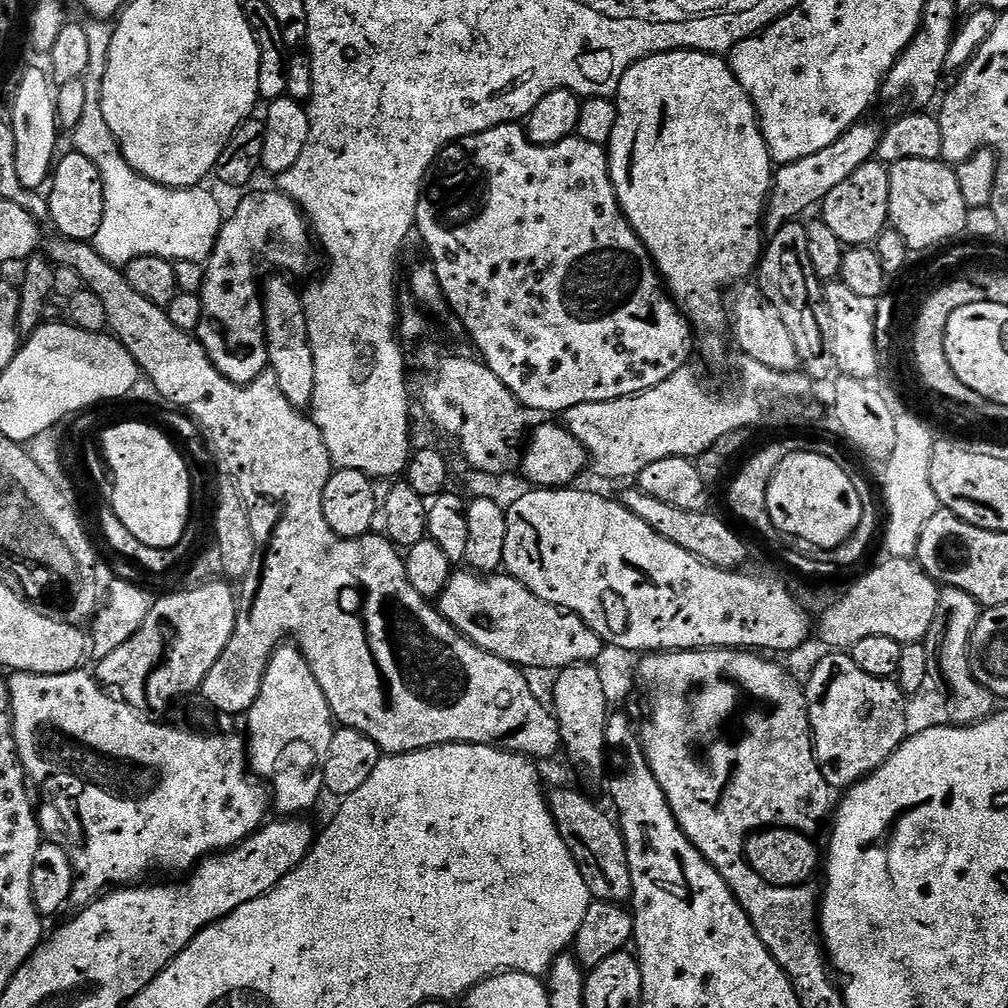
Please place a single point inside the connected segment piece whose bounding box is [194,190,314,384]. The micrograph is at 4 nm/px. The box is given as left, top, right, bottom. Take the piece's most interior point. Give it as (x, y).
(268, 225)

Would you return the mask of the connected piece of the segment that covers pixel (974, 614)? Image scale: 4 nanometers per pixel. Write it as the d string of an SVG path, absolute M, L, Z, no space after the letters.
M947 586L940 588L940 601L930 630L922 641L926 650L927 674L944 694L948 704L948 718L957 726L975 724L995 711L996 698L973 678L969 666L972 631L978 622L982 606L970 594Z

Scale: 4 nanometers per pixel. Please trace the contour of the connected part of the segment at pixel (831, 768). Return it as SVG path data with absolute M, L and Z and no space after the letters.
M832 650L816 664L803 689L818 770L833 790L847 790L888 760L909 735L906 693L895 679L879 680L854 666L851 655Z

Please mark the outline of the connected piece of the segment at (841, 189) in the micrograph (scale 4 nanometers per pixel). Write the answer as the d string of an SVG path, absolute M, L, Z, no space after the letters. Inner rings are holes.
M873 158L858 166L846 182L834 186L830 194L822 202L822 219L834 234L838 234L845 246L872 246L889 227L888 211L890 210L890 178L889 169Z

